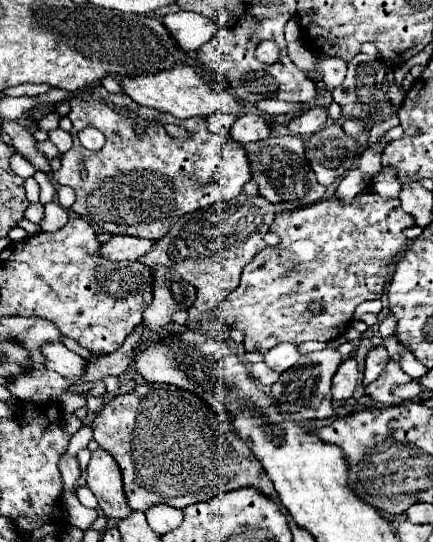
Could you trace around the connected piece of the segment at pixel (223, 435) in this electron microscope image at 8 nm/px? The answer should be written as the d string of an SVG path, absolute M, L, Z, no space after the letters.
M141 384L129 394L121 394L111 398L103 410L93 420L95 440L103 450L107 450L117 466L121 468L123 488L129 508L133 510L147 510L153 504L167 504L173 508L185 508L195 502L211 500L229 490L253 486L259 488L265 496L279 504L279 496L273 490L269 476L263 472L261 464L251 456L249 446L237 434L231 432L231 424L223 424L215 420L217 414L199 400L195 394L187 390L179 390L167 384Z

